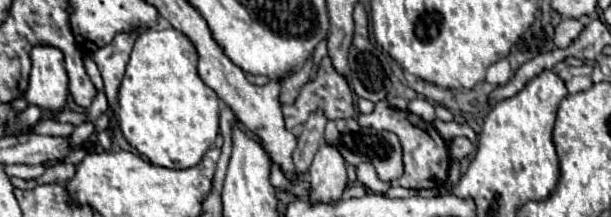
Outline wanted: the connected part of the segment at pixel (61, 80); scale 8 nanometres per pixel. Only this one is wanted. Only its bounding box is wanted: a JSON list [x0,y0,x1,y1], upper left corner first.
[25,46,69,116]

